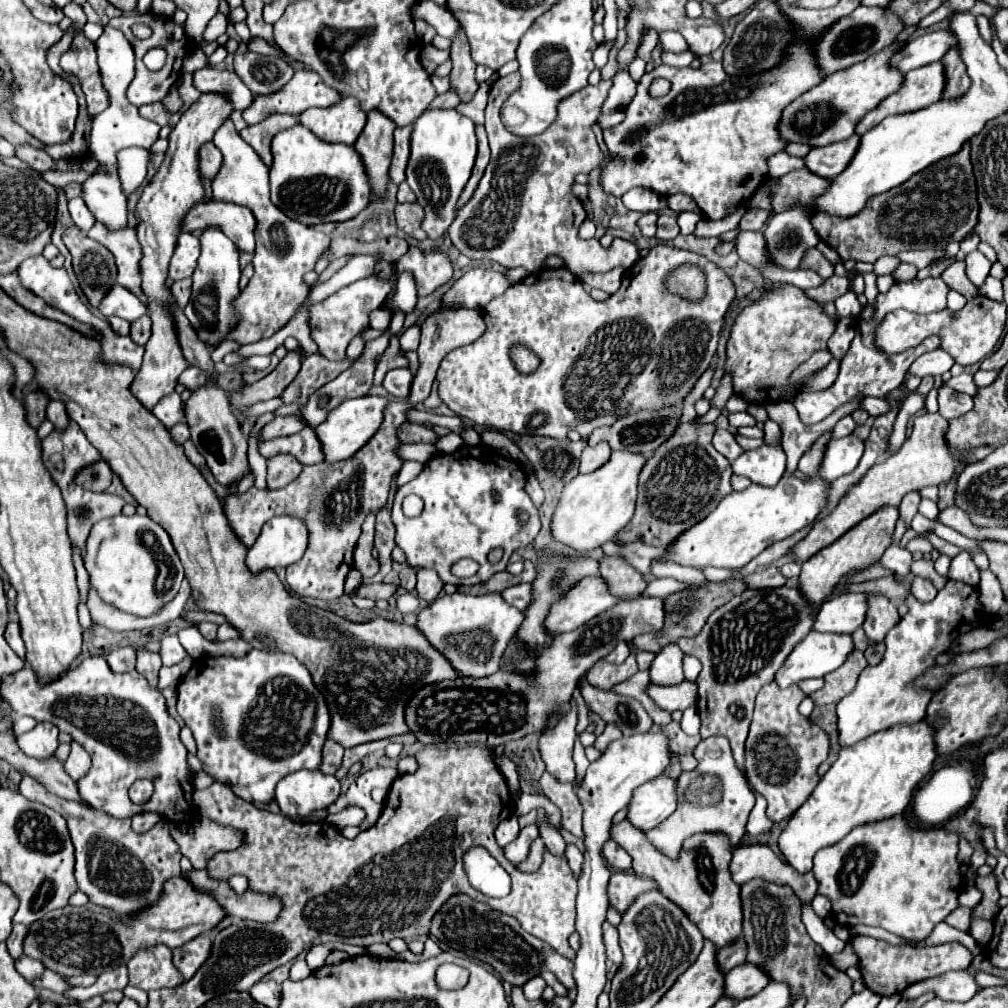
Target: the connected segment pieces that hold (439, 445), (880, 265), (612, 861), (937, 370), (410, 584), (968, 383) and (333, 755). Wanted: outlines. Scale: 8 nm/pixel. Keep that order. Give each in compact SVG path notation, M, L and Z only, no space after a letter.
M449 432L447 436L437 438L435 448L437 448L439 452L453 452L453 450L457 450L461 444L463 444L461 436L459 436L459 434L455 434L455 432Z
M883 256L883 258L879 258L875 262L875 270L873 272L877 276L881 276L881 274L893 274L899 268L899 264L901 264L901 260L897 256Z
M607 840L603 844L603 856L605 856L607 864L613 866L613 868L617 868L617 870L629 870L631 868L631 856L627 854L627 850L623 850L613 840Z
M933 350L933 352L927 352L923 356L919 356L911 368L907 370L909 376L943 376L945 372L951 370L951 366L955 364L955 360L945 352L945 350Z
M411 566L403 568L399 572L399 578L401 578L401 588L407 590L407 592L415 592L415 570Z
M971 374L953 376L953 378L949 378L949 380L945 382L945 386L953 388L953 390L957 390L957 392L965 392L965 394L969 394L969 396L973 396L973 394L977 392L977 386L975 386L975 382L973 382Z
M327 740L323 746L323 768L321 772L325 774L335 774L341 768L341 760L343 760L343 746L335 740Z

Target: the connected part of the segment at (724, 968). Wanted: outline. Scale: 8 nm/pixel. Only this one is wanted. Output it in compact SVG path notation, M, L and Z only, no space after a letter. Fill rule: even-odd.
M739 940L735 946L725 946L723 950L717 950L717 966L721 972L729 972L735 966L743 964L745 958L745 942Z

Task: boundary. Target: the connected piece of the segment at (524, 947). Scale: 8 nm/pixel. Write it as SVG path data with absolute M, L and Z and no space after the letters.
M457 894L455 898L447 900L447 906L435 914L431 922L431 934L439 938L445 946L465 952L471 958L477 958L485 964L491 964L495 972L511 982L513 986L523 986L527 980L537 976L543 970L549 970L557 976L557 980L567 988L575 990L575 978L573 978L573 962L557 954L553 948L541 948L541 940L537 940L531 934L509 934L509 918L491 910L487 904L473 902L465 894Z

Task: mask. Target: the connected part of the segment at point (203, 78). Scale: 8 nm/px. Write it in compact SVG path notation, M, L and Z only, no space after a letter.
M211 66L193 72L193 84L199 92L225 92L227 96L231 96L237 110L245 110L253 98L253 92L241 82L235 72L217 70Z

